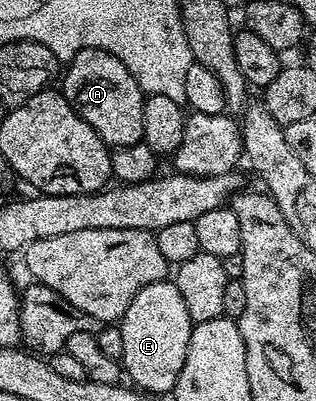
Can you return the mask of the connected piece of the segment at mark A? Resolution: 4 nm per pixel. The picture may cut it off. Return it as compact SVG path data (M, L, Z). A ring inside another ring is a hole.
M86 48L75 55L62 73L61 91L73 110L111 148L143 143L143 101L145 93L129 70L113 54L100 48Z

